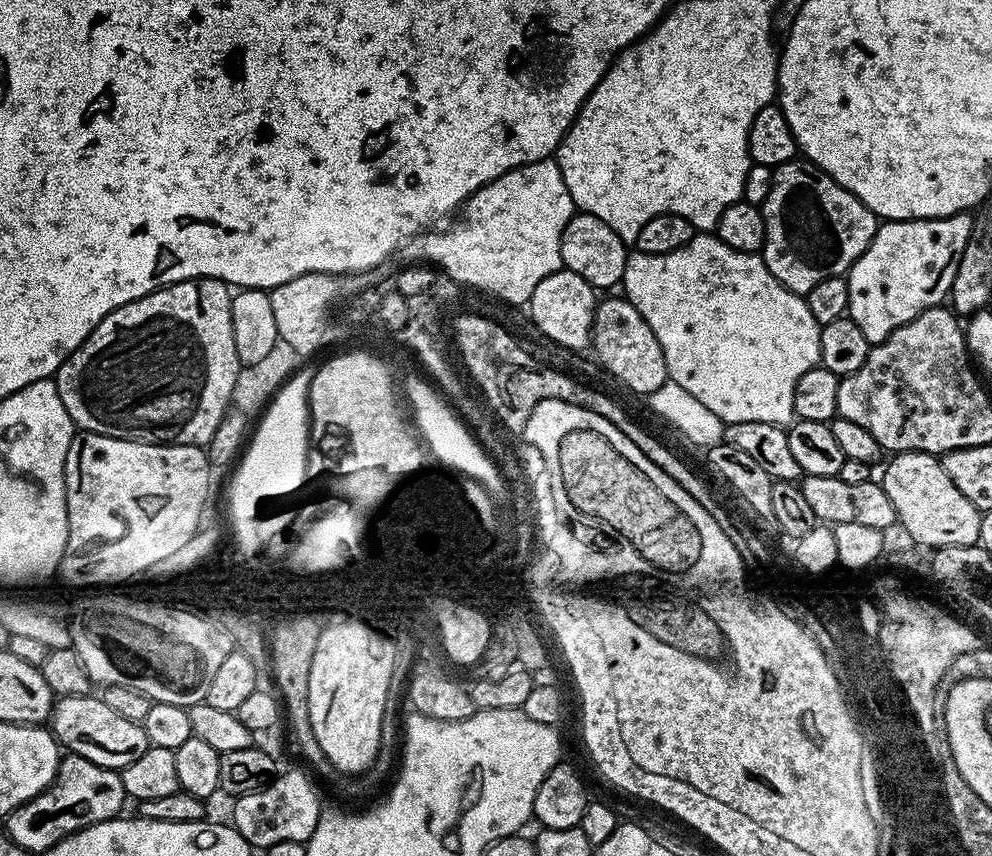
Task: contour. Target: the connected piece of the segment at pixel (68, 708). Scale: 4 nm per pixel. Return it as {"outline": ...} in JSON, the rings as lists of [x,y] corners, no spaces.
{"outline":[[[99,695],[61,696],[53,705],[50,728],[57,741],[75,756],[86,758],[103,768],[122,769],[142,758],[150,747],[143,723],[122,718]]]}

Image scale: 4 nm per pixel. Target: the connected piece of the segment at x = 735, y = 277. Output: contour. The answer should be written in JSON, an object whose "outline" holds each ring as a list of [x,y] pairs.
{"outline":[[[696,234],[686,246],[670,254],[646,254],[629,251],[623,295],[646,318],[662,346],[668,367],[668,380],[694,394],[702,406],[723,420],[725,425],[738,422],[770,422],[788,426],[793,423],[794,386],[806,370],[820,364],[822,325],[810,314],[807,299],[792,292],[766,266],[763,255],[734,250],[715,234]]]}

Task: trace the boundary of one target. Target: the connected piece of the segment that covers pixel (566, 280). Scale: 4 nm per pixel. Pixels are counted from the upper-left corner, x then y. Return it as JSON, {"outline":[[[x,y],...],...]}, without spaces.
{"outline":[[[561,270],[542,278],[530,301],[532,320],[536,328],[548,340],[564,348],[585,348],[592,343],[592,319],[598,303],[597,293],[588,285],[586,278]]]}

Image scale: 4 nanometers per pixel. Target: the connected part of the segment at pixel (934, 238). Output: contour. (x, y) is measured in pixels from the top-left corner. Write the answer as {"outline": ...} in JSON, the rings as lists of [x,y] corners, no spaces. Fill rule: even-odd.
{"outline":[[[959,212],[956,216],[940,216],[936,220],[884,220],[877,227],[866,250],[846,273],[850,290],[847,315],[858,322],[869,345],[881,344],[894,334],[894,330],[898,330],[898,326],[949,299],[952,283],[958,274],[958,262],[962,262],[962,250],[966,250],[972,233],[972,221],[973,217],[968,212]]]}

